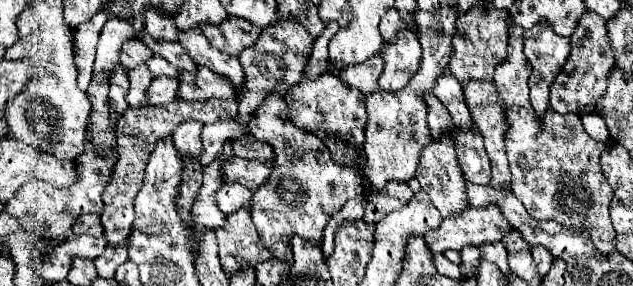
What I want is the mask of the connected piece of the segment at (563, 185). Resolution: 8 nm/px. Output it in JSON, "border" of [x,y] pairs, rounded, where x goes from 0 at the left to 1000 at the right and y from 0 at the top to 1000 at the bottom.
{"border":[[[810,91],[807,133],[804,133],[801,210],[795,224],[788,224],[788,238],[782,238],[785,322],[798,364],[798,413],[804,434],[804,448],[798,462],[798,517],[801,517],[807,608],[810,608],[807,664],[814,671],[814,685],[820,685],[820,699],[826,706],[826,720],[845,769],[877,769],[896,797],[924,797],[924,811],[930,811],[934,839],[940,846],[940,867],[949,888],[968,881],[972,874],[972,797],[962,762],[962,720],[965,720],[968,671],[965,671],[965,650],[959,643],[959,629],[949,601],[949,573],[946,573],[956,497],[937,490],[924,462],[918,413],[912,399],[880,399],[877,385],[864,385],[858,406],[852,406],[836,357],[836,308],[833,308],[836,266],[839,266],[839,224],[833,217],[833,203],[826,189],[826,105],[820,91]]]}

